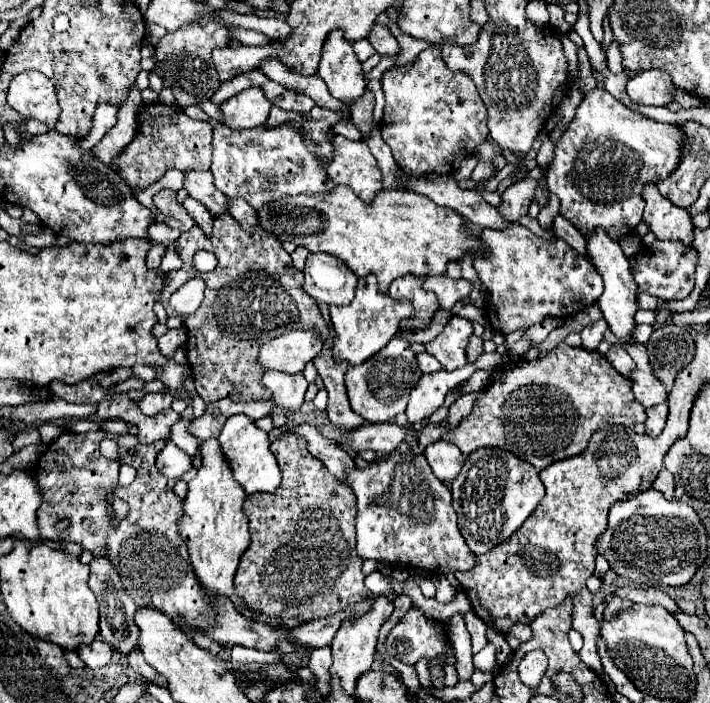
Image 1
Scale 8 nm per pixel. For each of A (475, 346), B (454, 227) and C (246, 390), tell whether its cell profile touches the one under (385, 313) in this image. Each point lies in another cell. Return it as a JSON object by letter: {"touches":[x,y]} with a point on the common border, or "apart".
{"A":"apart","B":{"touches":[376,282]},"C":{"touches":[338,359]}}

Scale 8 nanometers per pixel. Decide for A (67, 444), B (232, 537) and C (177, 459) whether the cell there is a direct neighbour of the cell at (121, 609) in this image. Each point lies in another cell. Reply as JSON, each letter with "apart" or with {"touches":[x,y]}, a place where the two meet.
{"A":{"touches":[119,578]},"B":"apart","C":"apart"}

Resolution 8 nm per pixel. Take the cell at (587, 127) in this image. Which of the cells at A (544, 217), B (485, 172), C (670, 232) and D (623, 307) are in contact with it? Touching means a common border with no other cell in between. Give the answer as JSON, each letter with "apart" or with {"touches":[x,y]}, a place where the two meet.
{"A":{"touches":[557,199]},"B":"apart","C":{"touches":[643,198]},"D":{"touches":[605,231]}}

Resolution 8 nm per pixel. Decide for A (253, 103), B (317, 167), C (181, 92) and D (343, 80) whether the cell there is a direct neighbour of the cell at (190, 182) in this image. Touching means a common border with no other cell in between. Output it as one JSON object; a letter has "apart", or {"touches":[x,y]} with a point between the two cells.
{"A":"apart","B":{"touches":[216,186]},"C":"apart","D":"apart"}

